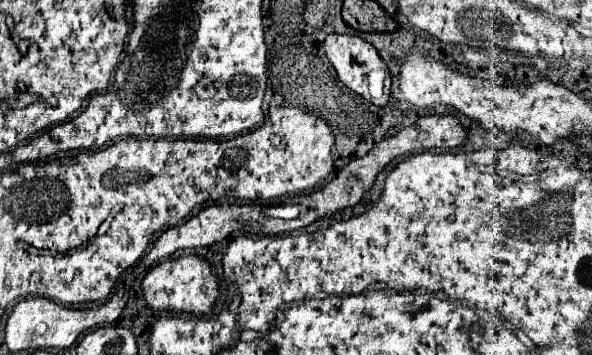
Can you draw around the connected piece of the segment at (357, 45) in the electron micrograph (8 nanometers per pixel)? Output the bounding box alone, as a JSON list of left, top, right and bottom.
[324,33,390,107]

